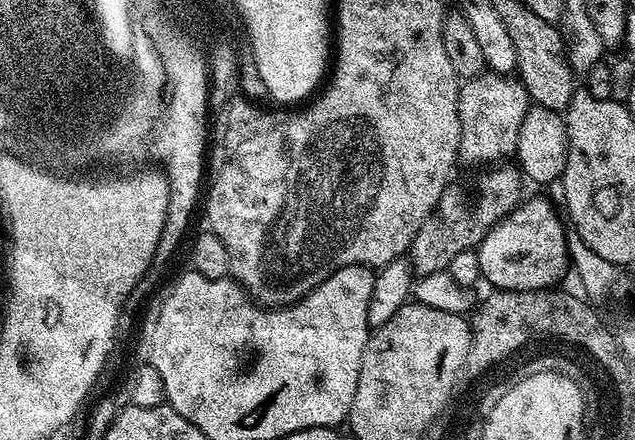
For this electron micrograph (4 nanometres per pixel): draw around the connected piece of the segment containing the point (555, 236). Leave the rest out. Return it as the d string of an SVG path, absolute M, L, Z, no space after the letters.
M543 196L543 198L530 198L527 197L523 201L522 205L516 207L508 217L502 219L502 221L497 222L494 227L488 232L488 236L484 236L484 240L476 247L476 253L478 259L480 260L480 268L482 269L482 277L488 283L491 282L491 287L500 290L548 290L559 285L558 282L562 278L562 269L567 269L568 266L568 255L566 252L566 236L568 233L567 227L562 227L562 222L558 219L558 214L554 211L555 203L551 201L549 197Z

